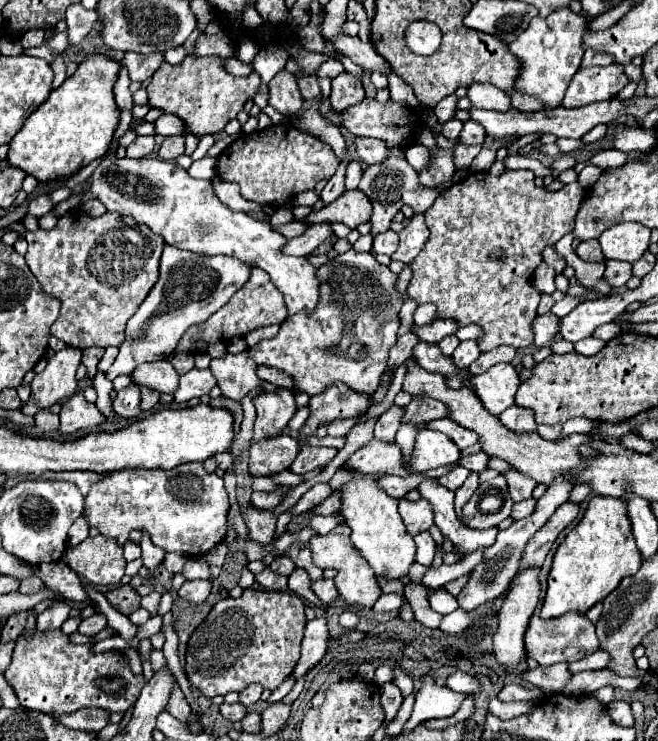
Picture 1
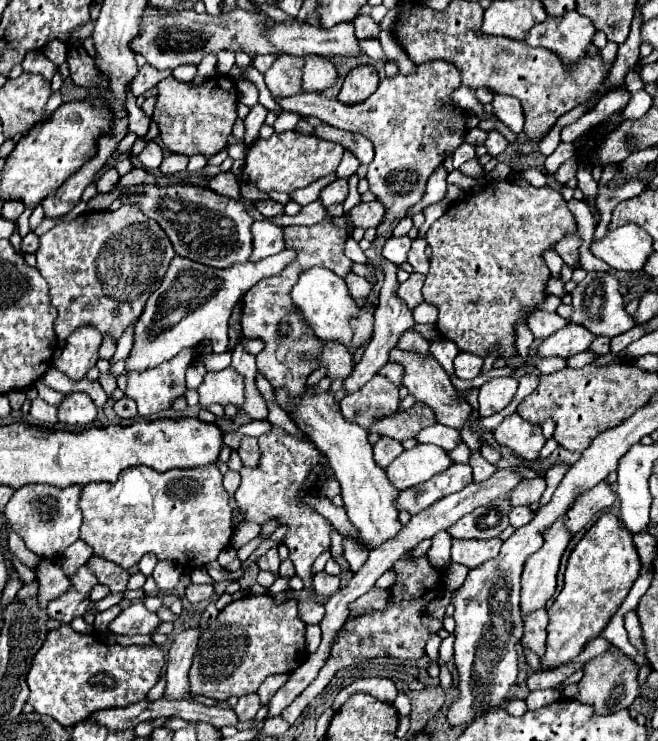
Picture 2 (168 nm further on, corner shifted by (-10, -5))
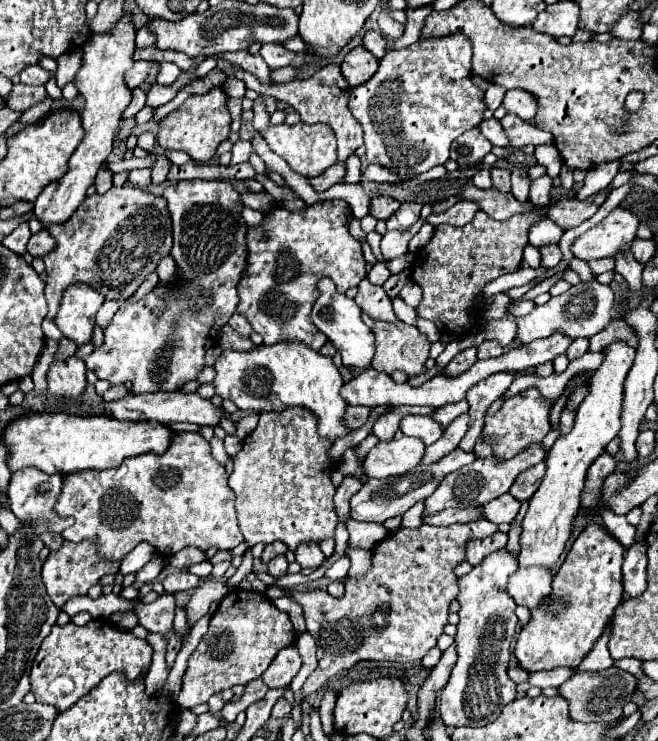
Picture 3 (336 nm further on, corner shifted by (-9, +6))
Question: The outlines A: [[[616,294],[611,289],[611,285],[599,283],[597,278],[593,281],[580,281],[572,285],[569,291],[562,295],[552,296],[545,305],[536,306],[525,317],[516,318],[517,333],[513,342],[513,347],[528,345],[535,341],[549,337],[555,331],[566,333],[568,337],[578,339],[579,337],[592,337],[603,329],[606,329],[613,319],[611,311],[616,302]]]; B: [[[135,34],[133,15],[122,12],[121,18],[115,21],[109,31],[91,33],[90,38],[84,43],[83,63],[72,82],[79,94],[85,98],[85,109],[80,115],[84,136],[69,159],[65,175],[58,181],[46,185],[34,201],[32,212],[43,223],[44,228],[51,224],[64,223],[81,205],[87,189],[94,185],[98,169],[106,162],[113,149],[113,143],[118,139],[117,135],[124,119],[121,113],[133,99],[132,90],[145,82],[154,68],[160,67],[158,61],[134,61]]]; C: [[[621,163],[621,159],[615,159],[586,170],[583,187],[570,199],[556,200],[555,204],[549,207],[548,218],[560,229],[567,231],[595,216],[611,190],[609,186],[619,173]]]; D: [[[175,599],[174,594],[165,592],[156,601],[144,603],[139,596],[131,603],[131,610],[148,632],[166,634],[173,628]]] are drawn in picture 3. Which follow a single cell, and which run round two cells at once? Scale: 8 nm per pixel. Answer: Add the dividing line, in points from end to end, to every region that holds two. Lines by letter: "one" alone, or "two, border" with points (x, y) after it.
A: one
B: two, border (135, 61), (125, 74), (125, 82), (132, 89)
C: two, border (608, 188), (600, 189), (583, 199), (574, 196)
D: one

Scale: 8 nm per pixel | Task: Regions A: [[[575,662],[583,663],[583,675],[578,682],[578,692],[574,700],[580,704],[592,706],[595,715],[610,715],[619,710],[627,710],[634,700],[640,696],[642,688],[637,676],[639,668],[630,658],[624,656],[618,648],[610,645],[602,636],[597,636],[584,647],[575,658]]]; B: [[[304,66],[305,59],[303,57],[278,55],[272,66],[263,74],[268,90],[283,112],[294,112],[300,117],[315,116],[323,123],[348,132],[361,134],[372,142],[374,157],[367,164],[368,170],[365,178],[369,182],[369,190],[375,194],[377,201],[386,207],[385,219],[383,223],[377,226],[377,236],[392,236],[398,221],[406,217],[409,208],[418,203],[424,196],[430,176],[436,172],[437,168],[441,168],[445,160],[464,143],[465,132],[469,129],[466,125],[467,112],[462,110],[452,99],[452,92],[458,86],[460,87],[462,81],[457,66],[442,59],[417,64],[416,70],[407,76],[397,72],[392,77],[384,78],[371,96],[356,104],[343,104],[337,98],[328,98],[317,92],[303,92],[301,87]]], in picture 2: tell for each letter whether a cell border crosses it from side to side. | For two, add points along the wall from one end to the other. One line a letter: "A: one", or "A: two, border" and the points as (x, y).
A: two, border (612, 646), (608, 651), (593, 657), (584, 664)
B: two, border (302, 90), (297, 94), (275, 99)

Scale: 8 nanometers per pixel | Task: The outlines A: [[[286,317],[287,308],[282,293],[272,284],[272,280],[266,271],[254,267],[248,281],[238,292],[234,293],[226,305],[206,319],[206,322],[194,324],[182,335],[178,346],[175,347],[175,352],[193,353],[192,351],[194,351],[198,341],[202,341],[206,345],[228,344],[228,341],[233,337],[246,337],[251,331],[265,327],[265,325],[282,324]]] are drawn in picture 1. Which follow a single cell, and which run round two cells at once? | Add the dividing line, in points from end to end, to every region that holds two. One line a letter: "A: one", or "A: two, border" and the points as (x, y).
A: one

